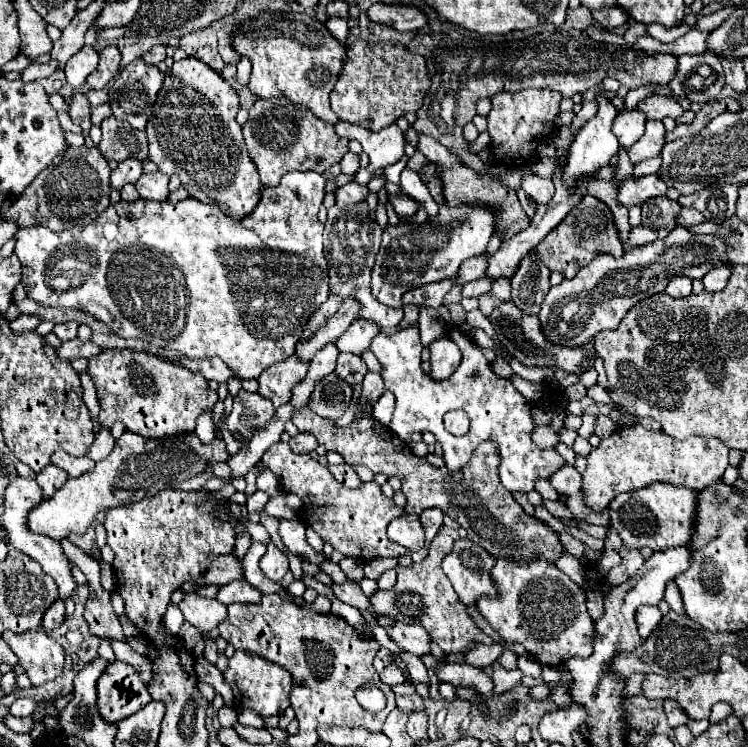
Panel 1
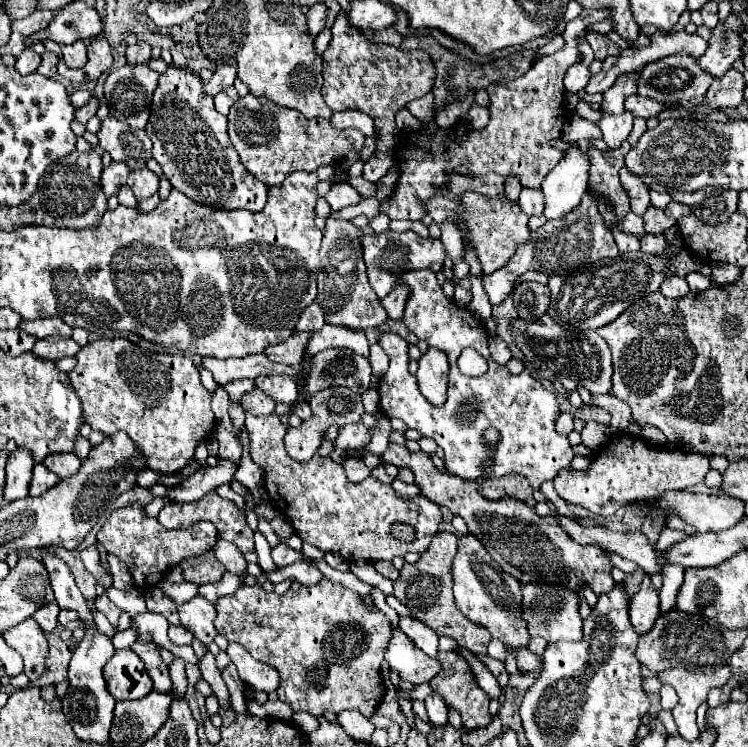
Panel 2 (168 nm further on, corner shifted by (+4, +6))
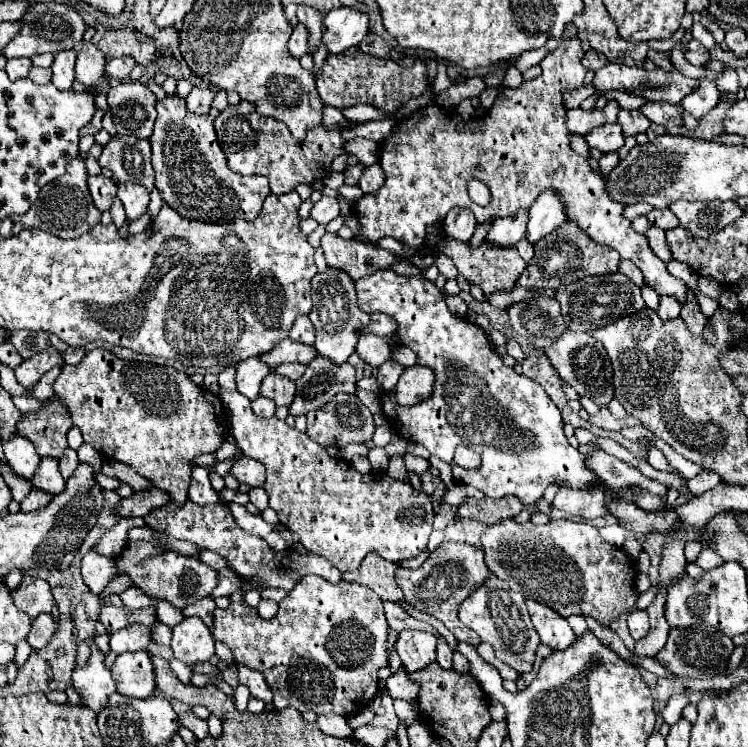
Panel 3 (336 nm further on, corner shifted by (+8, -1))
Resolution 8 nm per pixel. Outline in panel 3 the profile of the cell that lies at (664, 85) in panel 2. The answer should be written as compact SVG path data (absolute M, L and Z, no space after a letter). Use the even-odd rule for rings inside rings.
M608 63L606 67L598 69L592 81L594 89L598 95L610 91L610 89L624 89L624 91L632 91L632 95L640 95L644 99L652 99L652 101L668 101L668 103L680 103L688 93L698 89L698 79L688 79L684 75L680 75L678 71L662 71L662 69L654 69L654 71L646 71L640 67L628 67L622 63Z

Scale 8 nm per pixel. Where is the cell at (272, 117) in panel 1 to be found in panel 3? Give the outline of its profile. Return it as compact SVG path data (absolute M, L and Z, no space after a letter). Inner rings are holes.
M240 101L238 105L228 105L214 119L214 131L226 155L228 167L240 175L268 177L270 191L274 195L290 193L300 183L310 185L314 181L322 181L330 173L332 159L344 153L342 149L344 139L338 129L328 129L324 125L318 125L316 129L310 129L302 141L298 141L290 135L290 129L282 121L258 115L254 105L248 101Z

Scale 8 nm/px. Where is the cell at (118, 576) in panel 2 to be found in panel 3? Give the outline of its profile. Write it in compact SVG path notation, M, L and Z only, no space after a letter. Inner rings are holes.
M130 625L110 635L110 651L114 651L116 655L122 655L126 651L140 651L146 649L148 641L150 641L150 627Z

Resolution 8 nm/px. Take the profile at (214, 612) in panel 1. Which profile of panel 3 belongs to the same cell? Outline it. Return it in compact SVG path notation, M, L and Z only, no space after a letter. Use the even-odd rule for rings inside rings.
M188 617L172 629L170 649L176 659L184 661L188 667L194 667L214 655L214 639L202 619Z

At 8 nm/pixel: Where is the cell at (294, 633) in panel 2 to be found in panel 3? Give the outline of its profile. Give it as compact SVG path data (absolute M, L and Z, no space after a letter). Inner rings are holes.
M318 575L302 577L296 587L280 601L276 617L262 619L256 609L244 603L230 603L228 609L216 609L212 635L230 647L234 663L256 669L264 675L266 685L274 693L274 707L294 707L298 711L352 715L358 709L366 709L378 693L378 669L388 665L386 635L388 621L380 597L360 583L332 585Z

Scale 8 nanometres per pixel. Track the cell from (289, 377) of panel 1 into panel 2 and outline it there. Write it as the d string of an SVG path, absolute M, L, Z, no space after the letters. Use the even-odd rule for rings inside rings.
M274 374L274 376L258 376L256 378L256 386L270 394L270 398L274 398L276 402L294 402L296 400L296 384L292 376L286 374Z

